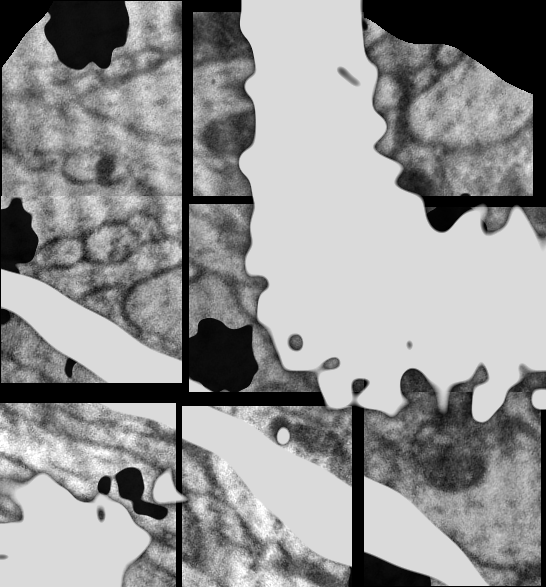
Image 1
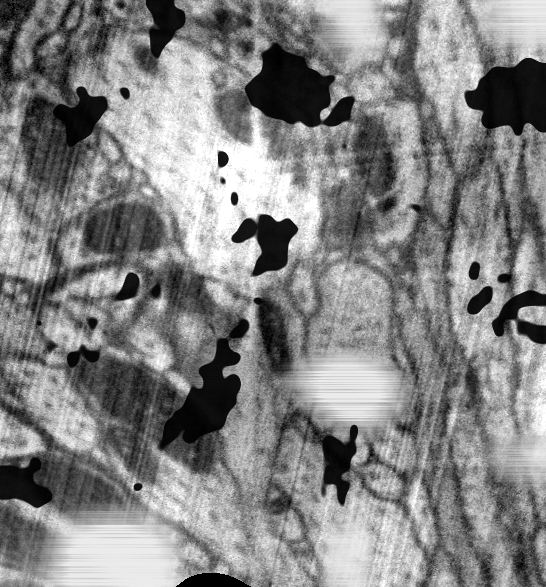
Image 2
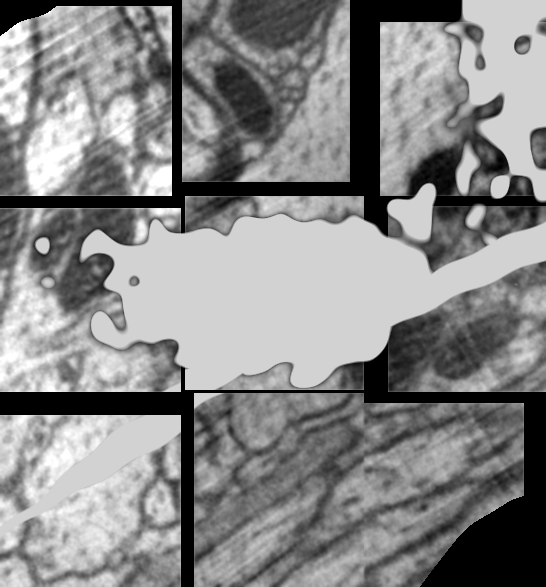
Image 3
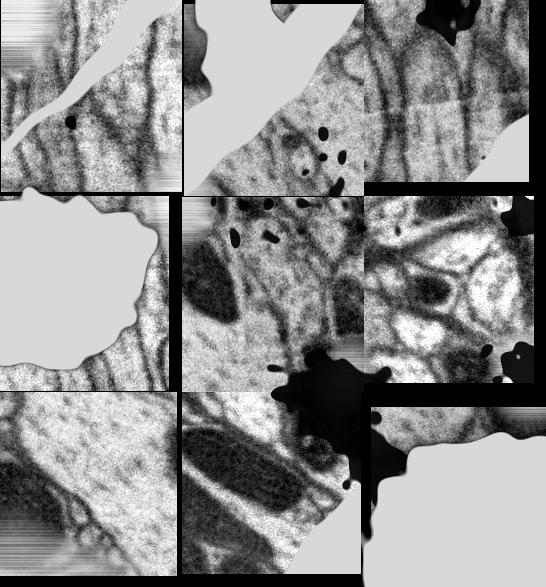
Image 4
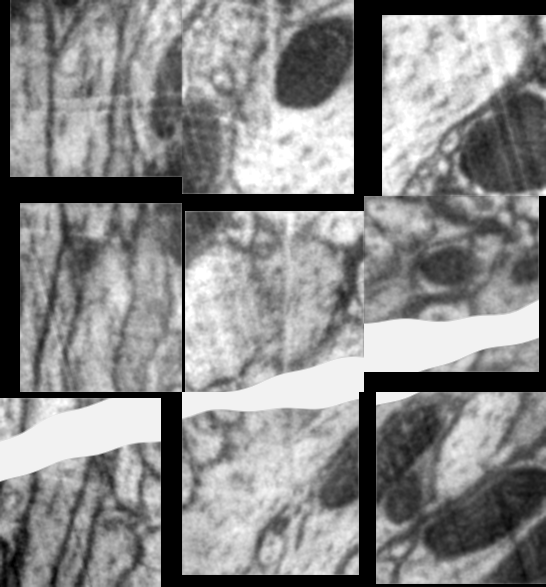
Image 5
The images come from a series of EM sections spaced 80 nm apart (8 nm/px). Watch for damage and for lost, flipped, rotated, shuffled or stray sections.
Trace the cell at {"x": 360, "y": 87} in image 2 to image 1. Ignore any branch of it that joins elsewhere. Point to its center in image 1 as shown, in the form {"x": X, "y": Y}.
{"x": 378, "y": 468}

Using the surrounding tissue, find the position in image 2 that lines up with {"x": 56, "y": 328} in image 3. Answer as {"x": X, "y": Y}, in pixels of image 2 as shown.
{"x": 231, "y": 497}

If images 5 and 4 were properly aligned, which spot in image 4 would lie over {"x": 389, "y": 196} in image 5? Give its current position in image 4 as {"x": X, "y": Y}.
{"x": 478, "y": 215}

